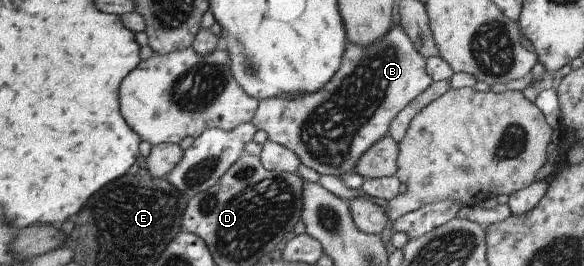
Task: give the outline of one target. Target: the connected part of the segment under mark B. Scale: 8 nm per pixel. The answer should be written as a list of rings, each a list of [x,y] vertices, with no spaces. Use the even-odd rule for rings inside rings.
[[[392,23],[383,37],[367,45],[346,40],[338,74],[313,93],[288,93],[281,94],[281,97],[262,99],[251,123],[257,130],[267,132],[268,141],[292,150],[304,166],[321,175],[340,176],[344,172],[353,171],[361,154],[382,137],[388,136],[392,119],[426,90],[432,81],[427,71],[427,57],[416,50],[402,26]]]

